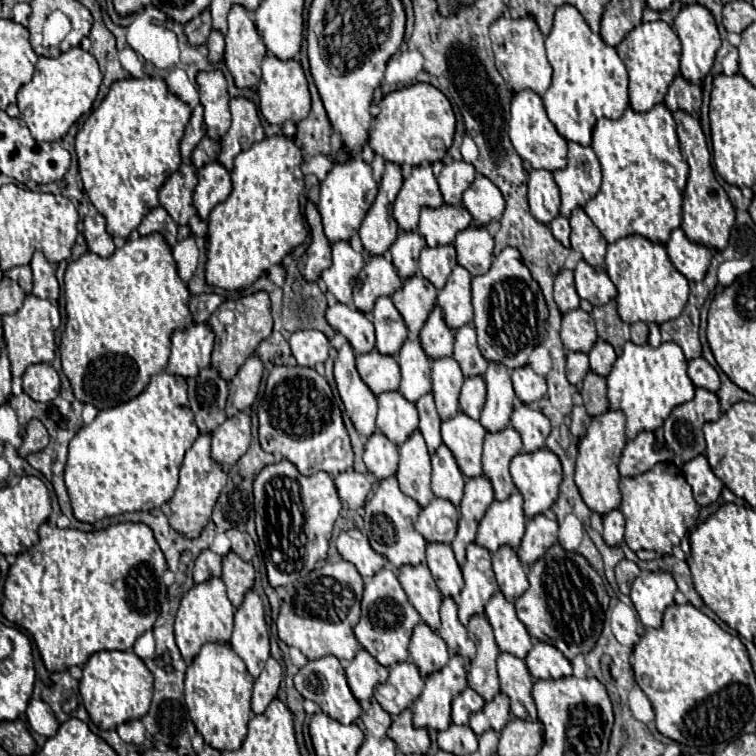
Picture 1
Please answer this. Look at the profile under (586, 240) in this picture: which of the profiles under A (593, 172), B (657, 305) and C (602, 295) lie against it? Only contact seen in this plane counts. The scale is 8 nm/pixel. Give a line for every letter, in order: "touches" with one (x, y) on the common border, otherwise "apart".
A: touches (574, 208)
B: touches (604, 255)
C: touches (591, 264)

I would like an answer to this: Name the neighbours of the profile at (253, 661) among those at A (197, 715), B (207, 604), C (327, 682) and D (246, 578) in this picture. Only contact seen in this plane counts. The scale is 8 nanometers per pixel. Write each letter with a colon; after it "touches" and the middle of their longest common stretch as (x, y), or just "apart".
A: touches (242, 660)
B: touches (232, 625)
C: apart
D: touches (243, 597)

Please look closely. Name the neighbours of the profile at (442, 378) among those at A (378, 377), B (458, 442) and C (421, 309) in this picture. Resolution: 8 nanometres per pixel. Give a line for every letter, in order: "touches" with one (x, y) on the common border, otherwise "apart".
A: apart
B: touches (452, 417)
C: apart

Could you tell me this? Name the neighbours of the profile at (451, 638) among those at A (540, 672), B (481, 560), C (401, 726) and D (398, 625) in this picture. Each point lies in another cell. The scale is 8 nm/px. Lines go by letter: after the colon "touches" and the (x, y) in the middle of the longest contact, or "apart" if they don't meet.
A: apart
B: touches (458, 616)
C: apart
D: apart

